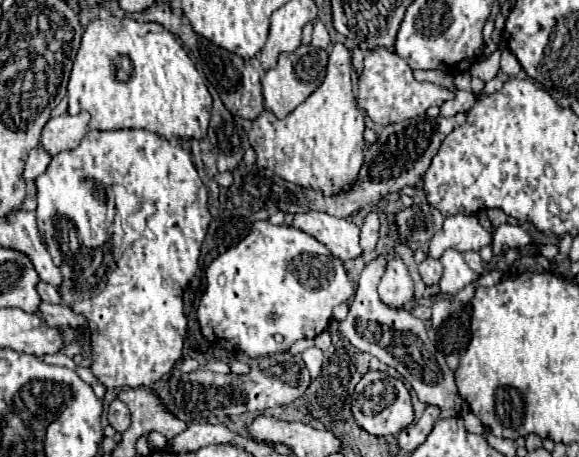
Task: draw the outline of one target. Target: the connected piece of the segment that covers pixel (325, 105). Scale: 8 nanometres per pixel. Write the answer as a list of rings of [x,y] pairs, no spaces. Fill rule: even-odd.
[[[342,43],[332,45],[328,71],[322,85],[288,117],[277,119],[268,110],[252,123],[250,145],[256,149],[256,165],[272,169],[284,181],[298,187],[340,195],[350,191],[364,163],[364,115],[352,93],[352,53]]]

